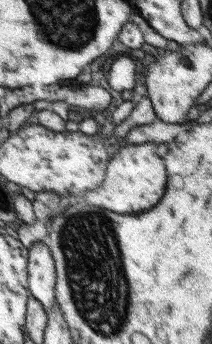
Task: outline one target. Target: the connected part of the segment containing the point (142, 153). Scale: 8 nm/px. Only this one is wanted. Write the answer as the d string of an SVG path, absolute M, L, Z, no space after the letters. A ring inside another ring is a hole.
M143 143L141 145L129 144L128 146L115 146L111 151L110 163L104 179L105 189L97 189L97 193L89 193L87 204L97 205L101 209L111 212L141 213L163 199L167 188L167 167L165 155L168 153L167 144Z

